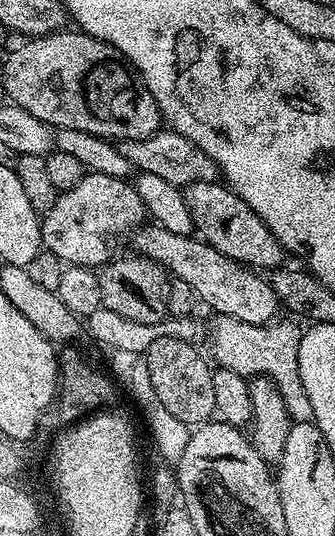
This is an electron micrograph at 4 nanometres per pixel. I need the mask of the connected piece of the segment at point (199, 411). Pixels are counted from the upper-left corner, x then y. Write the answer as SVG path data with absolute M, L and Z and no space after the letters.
M155 339L143 354L147 375L151 375L153 396L175 419L183 419L190 427L206 424L216 414L213 369L206 354L197 350L192 341L183 339Z

